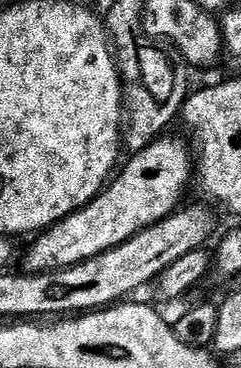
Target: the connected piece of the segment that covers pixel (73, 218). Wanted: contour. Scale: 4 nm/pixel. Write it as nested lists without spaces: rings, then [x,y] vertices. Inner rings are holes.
[[[166,134],[153,140],[143,152],[133,153],[129,158],[126,169],[124,164],[117,173],[118,182],[114,186],[107,187],[91,204],[66,216],[35,239],[38,241],[26,252],[27,273],[57,272],[59,268],[76,266],[88,258],[96,258],[96,254],[104,254],[128,242],[128,238],[137,232],[159,224],[179,211],[181,204],[178,203],[196,168],[192,152],[190,156],[185,142],[173,140],[170,134]]]

